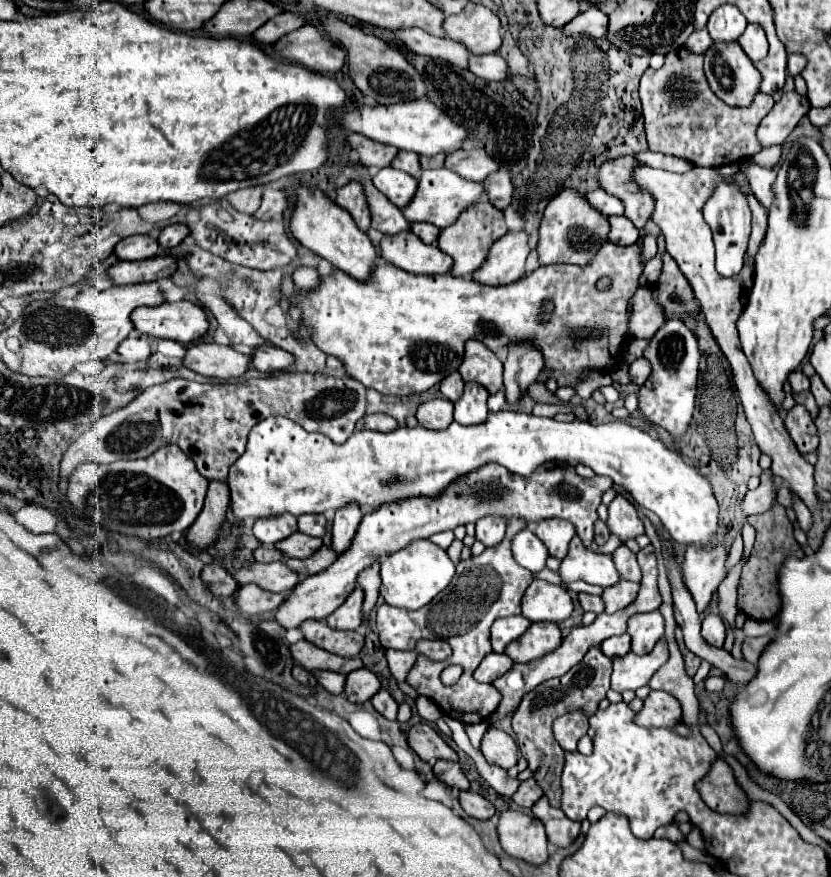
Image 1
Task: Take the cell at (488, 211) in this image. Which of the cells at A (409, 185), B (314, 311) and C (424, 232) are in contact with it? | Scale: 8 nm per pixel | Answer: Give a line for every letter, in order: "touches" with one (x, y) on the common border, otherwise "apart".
A: apart
B: touches (459, 275)
C: touches (437, 236)

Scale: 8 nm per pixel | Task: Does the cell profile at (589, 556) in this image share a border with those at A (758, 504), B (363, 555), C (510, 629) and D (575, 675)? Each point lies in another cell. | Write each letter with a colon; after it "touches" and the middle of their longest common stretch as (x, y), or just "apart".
A: apart
B: touches (582, 542)
C: apart
D: apart

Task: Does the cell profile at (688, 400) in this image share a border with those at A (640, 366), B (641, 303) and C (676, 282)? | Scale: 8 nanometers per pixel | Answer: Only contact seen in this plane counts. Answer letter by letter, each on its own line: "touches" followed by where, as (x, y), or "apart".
A: touches (649, 371)
B: touches (656, 330)
C: touches (677, 318)

